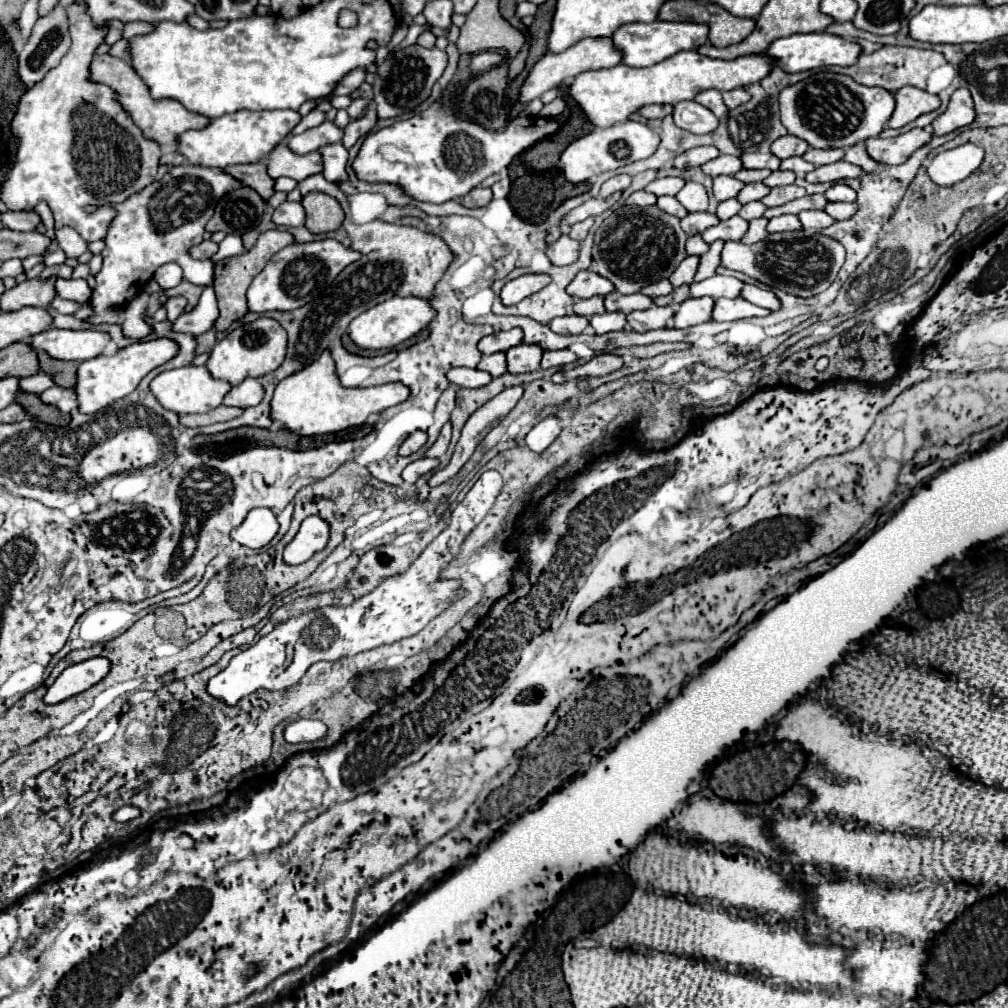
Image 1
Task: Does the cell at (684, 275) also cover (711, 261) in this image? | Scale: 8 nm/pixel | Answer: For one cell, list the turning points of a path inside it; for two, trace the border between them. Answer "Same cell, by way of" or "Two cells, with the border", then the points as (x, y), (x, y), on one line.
Two cells, with the border (694, 282), (694, 277), (696, 276), (696, 271), (698, 270), (700, 264), (699, 256)

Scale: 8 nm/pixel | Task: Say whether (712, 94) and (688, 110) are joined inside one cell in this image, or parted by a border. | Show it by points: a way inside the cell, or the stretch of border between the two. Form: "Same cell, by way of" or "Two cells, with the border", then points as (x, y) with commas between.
Two cells, with the border (694, 100), (696, 101), (696, 103), (700, 103), (700, 105), (707, 107), (710, 111), (712, 111), (712, 113), (714, 113), (714, 115), (719, 120)

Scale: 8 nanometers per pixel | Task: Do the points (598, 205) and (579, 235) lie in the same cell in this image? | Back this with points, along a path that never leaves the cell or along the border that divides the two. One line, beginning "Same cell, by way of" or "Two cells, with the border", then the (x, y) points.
Two cells, with the border (566, 229), (569, 229), (572, 225), (575, 225), (580, 221), (585, 221), (586, 219), (588, 219), (588, 217), (593, 217), (597, 219)

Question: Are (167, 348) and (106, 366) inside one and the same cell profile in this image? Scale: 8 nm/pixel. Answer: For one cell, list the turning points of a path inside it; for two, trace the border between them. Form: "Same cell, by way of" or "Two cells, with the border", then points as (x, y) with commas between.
Same cell, by way of (107, 368)

